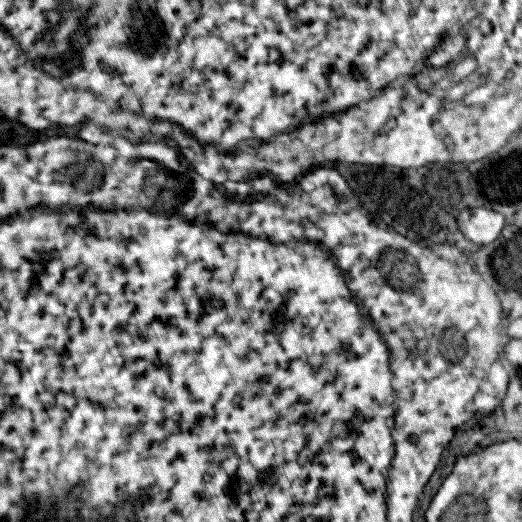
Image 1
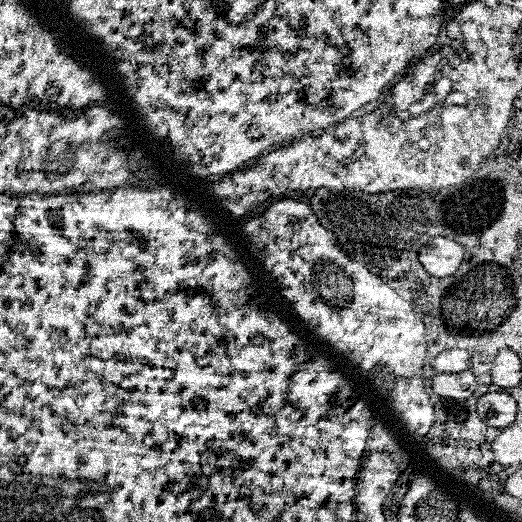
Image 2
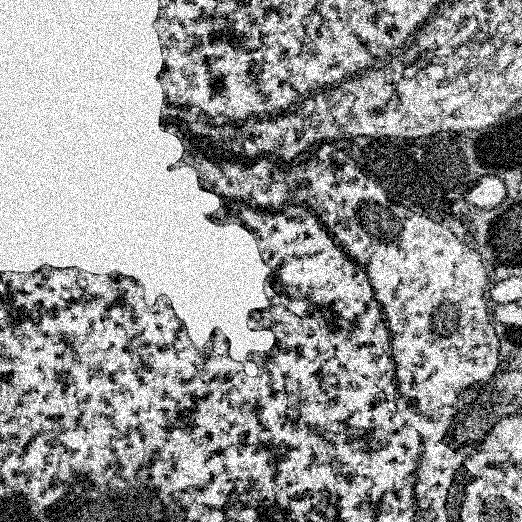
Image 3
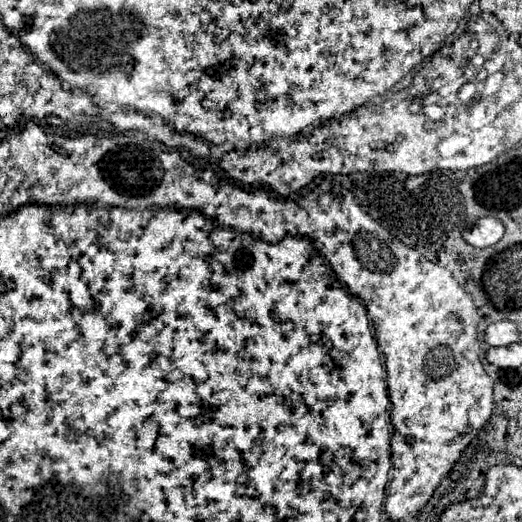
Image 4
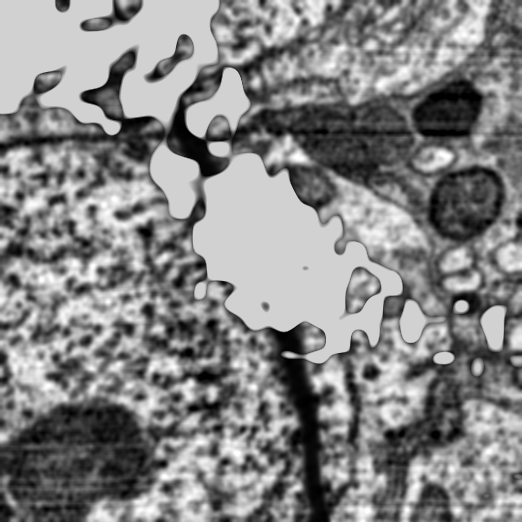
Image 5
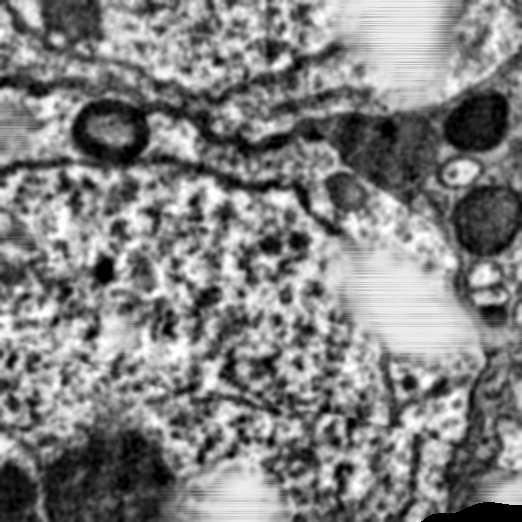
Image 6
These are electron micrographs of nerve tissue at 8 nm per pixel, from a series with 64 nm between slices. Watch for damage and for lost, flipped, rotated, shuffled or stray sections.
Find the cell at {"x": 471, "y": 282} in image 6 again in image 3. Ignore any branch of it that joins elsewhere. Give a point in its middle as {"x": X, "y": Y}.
{"x": 511, "y": 289}

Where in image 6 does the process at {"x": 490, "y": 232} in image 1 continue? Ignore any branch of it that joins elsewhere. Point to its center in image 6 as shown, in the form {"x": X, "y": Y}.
{"x": 460, "y": 172}

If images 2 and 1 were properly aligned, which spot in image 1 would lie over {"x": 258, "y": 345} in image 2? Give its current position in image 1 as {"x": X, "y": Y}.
{"x": 289, "y": 355}

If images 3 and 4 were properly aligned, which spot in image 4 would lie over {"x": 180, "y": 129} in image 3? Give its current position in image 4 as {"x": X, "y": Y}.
{"x": 183, "y": 158}

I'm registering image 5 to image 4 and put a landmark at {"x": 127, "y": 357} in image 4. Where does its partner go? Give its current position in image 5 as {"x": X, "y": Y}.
{"x": 128, "y": 288}

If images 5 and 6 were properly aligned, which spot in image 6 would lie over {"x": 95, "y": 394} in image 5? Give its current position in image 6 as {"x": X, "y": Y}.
{"x": 122, "y": 428}

